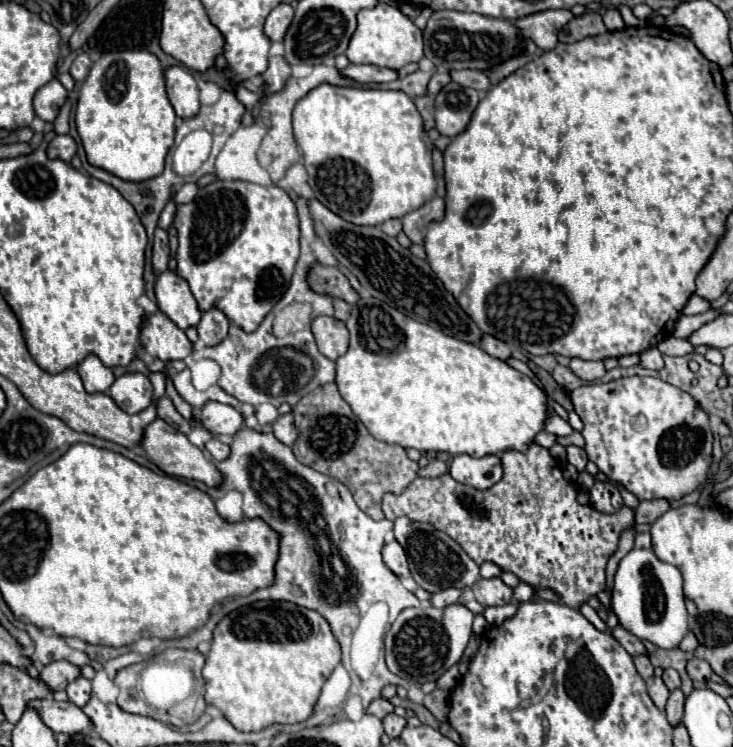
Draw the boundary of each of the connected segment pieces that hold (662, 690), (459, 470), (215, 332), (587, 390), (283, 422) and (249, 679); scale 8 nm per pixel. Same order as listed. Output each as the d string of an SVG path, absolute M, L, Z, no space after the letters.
M651 677L651 679L647 679L647 691L649 691L649 697L653 699L653 703L655 703L659 709L665 709L665 703L667 703L667 697L669 697L669 689L667 689L665 683L661 681L661 677Z
M457 455L449 467L449 473L455 481L481 491L493 487L503 477L499 455L485 455L485 457Z
M209 309L201 315L201 323L197 325L197 333L199 339L207 345L213 347L217 343L221 343L221 339L225 339L229 329L229 321L227 317L219 311L219 309Z
M623 377L609 383L587 383L571 393L577 415L585 423L589 459L643 499L679 499L695 491L711 465L713 431L707 411L685 391L657 377Z
M279 415L279 419L273 423L273 435L285 443L285 445L293 445L297 439L297 429L293 425L293 415Z
M261 601L259 613L241 613L241 609L235 609L213 629L211 649L205 655L203 667L205 703L217 707L239 731L261 731L275 723L301 723L313 713L323 683L339 663L341 647L329 623L317 611L295 603Z

